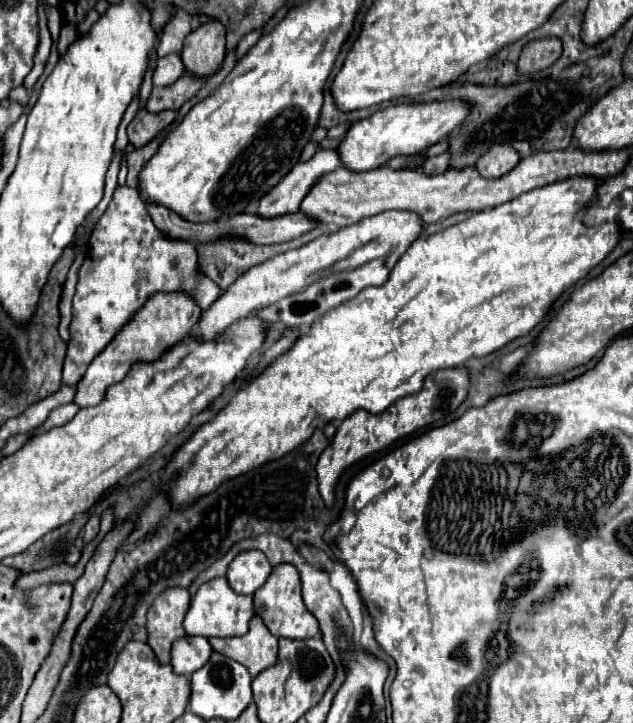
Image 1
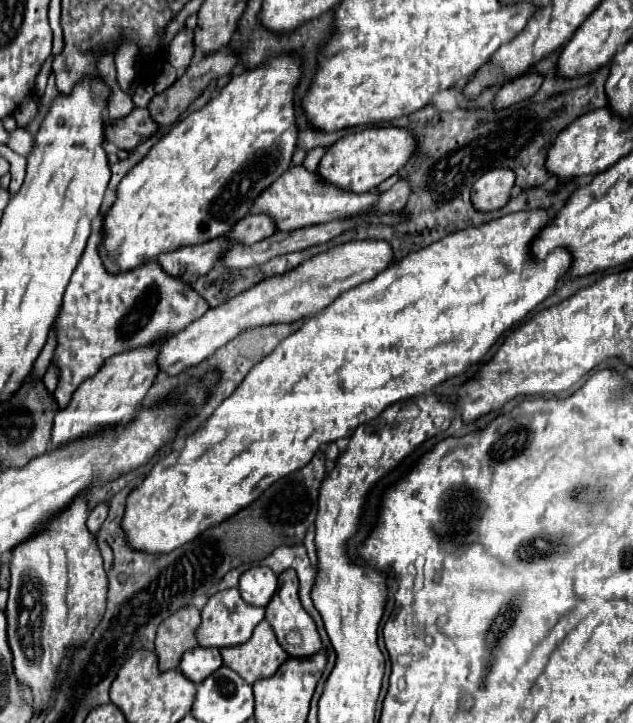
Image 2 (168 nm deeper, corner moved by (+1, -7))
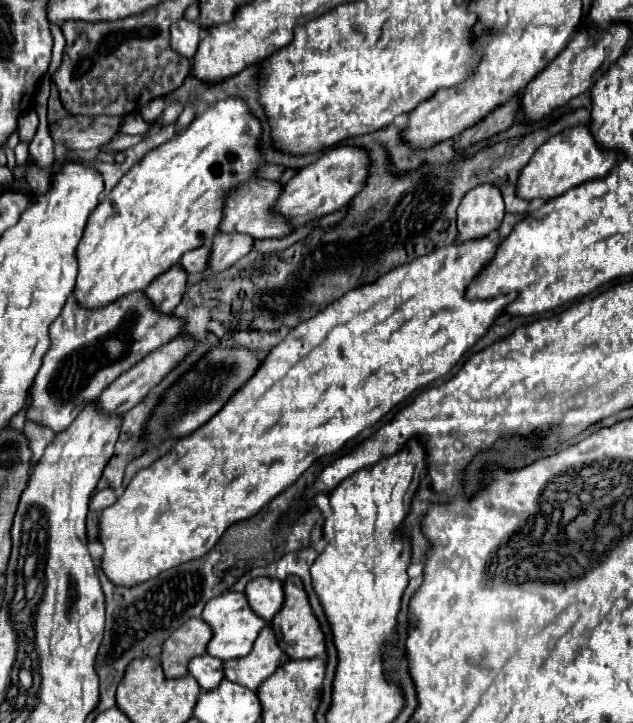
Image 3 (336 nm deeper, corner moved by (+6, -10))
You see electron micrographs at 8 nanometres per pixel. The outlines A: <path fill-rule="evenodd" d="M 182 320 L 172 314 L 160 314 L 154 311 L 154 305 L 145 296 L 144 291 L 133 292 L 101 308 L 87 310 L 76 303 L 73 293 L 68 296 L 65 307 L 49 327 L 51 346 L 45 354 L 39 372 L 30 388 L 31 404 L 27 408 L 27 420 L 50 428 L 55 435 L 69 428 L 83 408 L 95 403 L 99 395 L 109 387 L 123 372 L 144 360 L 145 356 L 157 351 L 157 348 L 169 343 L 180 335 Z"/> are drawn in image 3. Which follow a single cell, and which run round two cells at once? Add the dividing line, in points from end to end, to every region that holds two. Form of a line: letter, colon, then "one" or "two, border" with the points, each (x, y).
A: one

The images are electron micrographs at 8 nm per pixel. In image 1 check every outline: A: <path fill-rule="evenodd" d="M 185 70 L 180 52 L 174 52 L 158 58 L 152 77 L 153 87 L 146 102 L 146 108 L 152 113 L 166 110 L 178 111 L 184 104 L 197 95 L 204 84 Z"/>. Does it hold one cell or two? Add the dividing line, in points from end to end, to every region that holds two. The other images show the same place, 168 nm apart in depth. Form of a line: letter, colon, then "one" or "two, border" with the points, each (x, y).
A: two, border (186, 71), (169, 85), (154, 87)

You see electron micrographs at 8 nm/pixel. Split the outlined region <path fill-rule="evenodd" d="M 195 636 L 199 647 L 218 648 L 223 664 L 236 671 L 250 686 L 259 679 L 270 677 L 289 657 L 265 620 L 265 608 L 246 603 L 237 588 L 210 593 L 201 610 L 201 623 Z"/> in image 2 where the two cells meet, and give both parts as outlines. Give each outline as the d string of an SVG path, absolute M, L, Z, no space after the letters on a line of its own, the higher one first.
M237 588L214 590L201 610L201 623L195 631L199 647L225 647L242 645L251 639L254 629L260 621L265 620L265 608L246 603Z
M266 620L256 625L246 643L225 647L220 653L223 664L236 671L250 686L259 679L270 677L289 657Z

